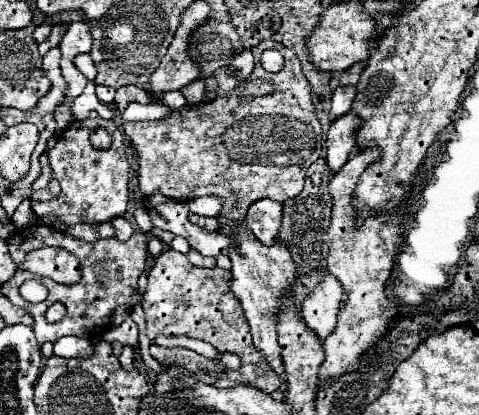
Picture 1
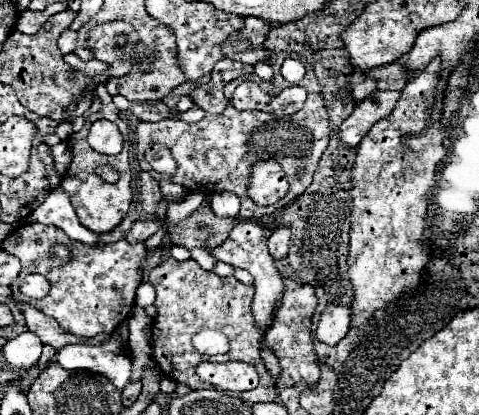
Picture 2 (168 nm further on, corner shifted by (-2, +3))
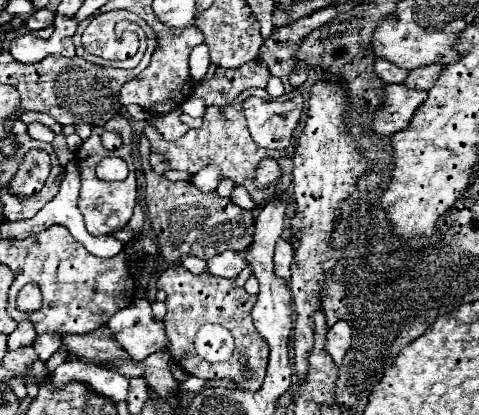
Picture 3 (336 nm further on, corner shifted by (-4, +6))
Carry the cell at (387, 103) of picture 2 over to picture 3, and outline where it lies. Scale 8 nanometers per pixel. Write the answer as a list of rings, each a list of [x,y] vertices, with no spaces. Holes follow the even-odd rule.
[[[390,84],[386,88],[384,96],[384,108],[376,114],[376,120],[372,122],[374,132],[378,134],[394,134],[404,130],[418,106],[428,98],[428,92],[408,88],[404,84]]]

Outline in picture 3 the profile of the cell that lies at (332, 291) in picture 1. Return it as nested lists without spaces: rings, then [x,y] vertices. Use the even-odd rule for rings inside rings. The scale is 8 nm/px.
[[[336,322],[330,330],[328,330],[328,338],[326,338],[326,350],[328,354],[334,358],[334,362],[340,366],[344,354],[350,348],[350,340],[352,340],[352,328],[346,322]]]

